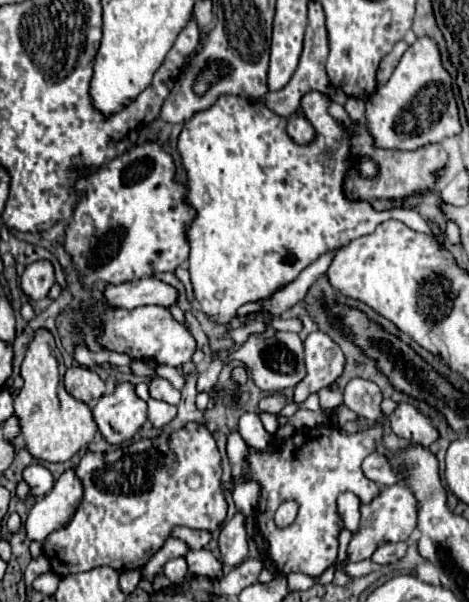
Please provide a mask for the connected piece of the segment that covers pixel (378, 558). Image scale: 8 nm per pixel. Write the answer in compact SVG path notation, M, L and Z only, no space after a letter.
M382 543L382 547L378 547L378 551L374 551L372 555L372 563L378 565L388 565L388 563L396 563L398 559L402 559L406 553L406 543Z

